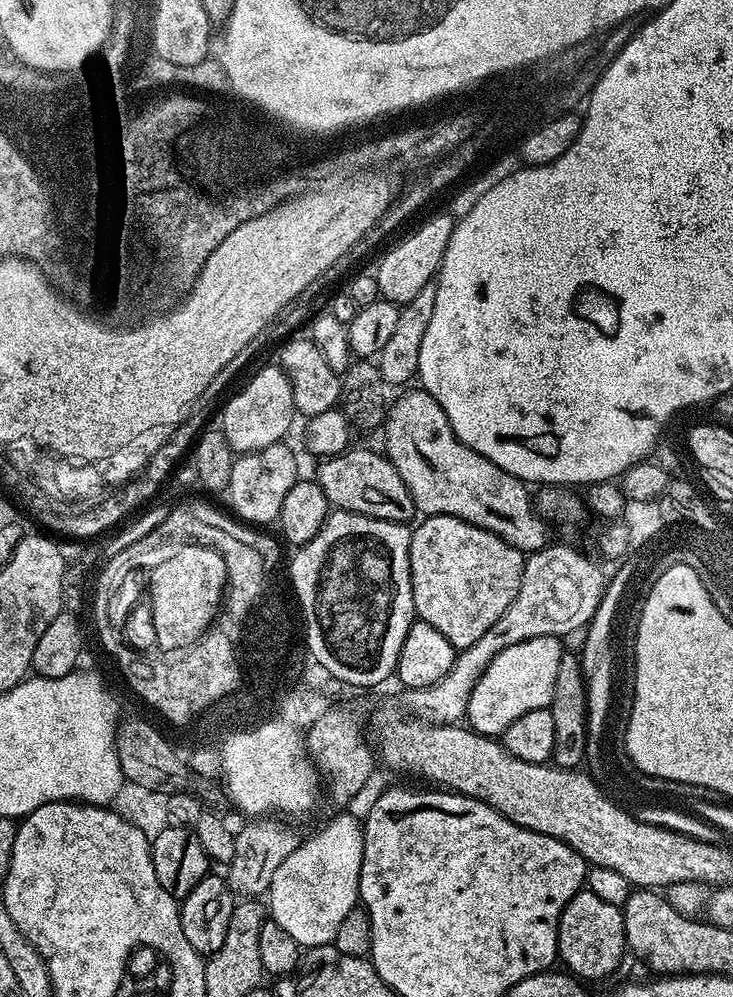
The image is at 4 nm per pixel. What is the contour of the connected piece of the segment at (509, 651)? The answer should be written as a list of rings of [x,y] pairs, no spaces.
[[[555,636],[538,637],[518,642],[502,650],[502,654],[498,654],[498,658],[494,658],[494,662],[486,666],[480,681],[474,686],[474,692],[470,694],[466,720],[472,731],[479,732],[482,736],[496,738],[504,733],[506,726],[510,726],[510,722],[514,722],[514,718],[522,718],[522,714],[530,710],[549,707],[554,694],[554,678],[558,675],[558,662],[564,657],[566,651],[565,645],[560,644],[563,643]]]

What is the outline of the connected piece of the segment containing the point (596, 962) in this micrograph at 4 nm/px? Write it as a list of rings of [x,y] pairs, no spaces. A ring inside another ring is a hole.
[[[577,892],[560,915],[556,951],[559,963],[564,963],[563,967],[581,981],[606,979],[626,957],[626,930],[622,909],[610,906],[610,902],[602,902],[602,898],[593,892]]]

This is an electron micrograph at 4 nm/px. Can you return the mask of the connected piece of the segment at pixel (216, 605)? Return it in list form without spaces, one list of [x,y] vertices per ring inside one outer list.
[[[190,544],[180,550],[174,558],[169,558],[151,571],[151,579],[146,584],[153,610],[154,629],[161,649],[182,647],[196,643],[205,632],[213,627],[212,619],[217,619],[224,603],[225,589],[228,586],[227,566],[223,557],[214,548],[206,545]]]

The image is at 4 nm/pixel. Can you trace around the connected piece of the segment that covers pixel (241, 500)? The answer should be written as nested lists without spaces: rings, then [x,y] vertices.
[[[284,442],[271,444],[262,450],[237,455],[230,470],[226,497],[228,496],[229,502],[232,503],[231,511],[244,524],[275,525],[279,521],[286,494],[290,494],[290,486],[294,486],[301,475],[300,468],[296,465],[296,456],[286,445]]]

